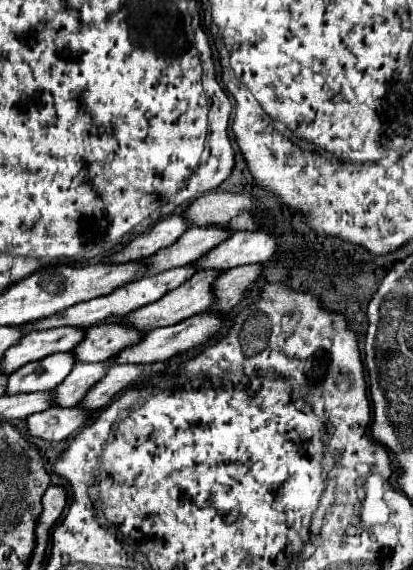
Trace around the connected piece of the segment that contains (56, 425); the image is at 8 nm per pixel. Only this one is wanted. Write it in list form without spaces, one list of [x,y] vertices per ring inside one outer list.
[[[74,406],[74,408],[48,408],[28,416],[24,422],[32,438],[60,442],[70,438],[88,418],[90,412]]]

